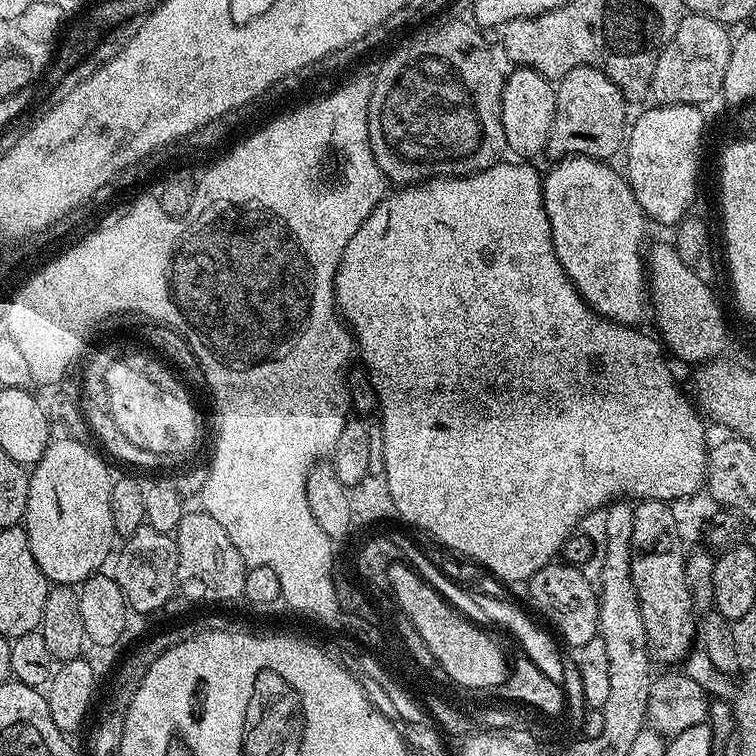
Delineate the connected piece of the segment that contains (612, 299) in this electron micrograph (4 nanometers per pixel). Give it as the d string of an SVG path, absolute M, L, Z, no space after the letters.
M565 156L557 159L543 177L544 205L550 218L550 230L554 242L554 254L562 262L562 270L578 290L578 294L599 316L613 320L615 324L640 326L650 316L650 293L646 275L646 243L644 235L650 229L650 221L644 215L638 198L634 198L627 179L611 167L611 163L592 160L589 156Z

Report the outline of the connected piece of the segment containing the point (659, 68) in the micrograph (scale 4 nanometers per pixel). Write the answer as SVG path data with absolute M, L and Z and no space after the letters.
M686 14L674 30L674 38L658 54L652 79L653 101L662 104L695 104L704 106L707 100L721 95L726 78L726 62L730 62L733 33L714 18Z

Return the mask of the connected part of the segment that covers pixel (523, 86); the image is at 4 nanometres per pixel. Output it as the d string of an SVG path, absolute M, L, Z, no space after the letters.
M519 66L513 67L507 73L504 89L502 90L502 130L506 134L508 143L507 151L513 152L516 158L532 158L539 152L543 153L548 147L550 138L550 126L554 126L554 110L556 109L556 89L553 81L546 79L542 74L538 74L529 68Z

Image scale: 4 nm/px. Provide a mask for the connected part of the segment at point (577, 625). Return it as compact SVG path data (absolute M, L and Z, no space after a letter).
M553 562L547 564L545 568L538 569L526 584L533 606L545 616L543 619L551 625L555 635L565 645L568 643L569 649L586 646L586 642L590 642L590 638L594 638L600 630L598 588L593 581L592 584L588 581L588 576L584 571L583 567L575 564Z

